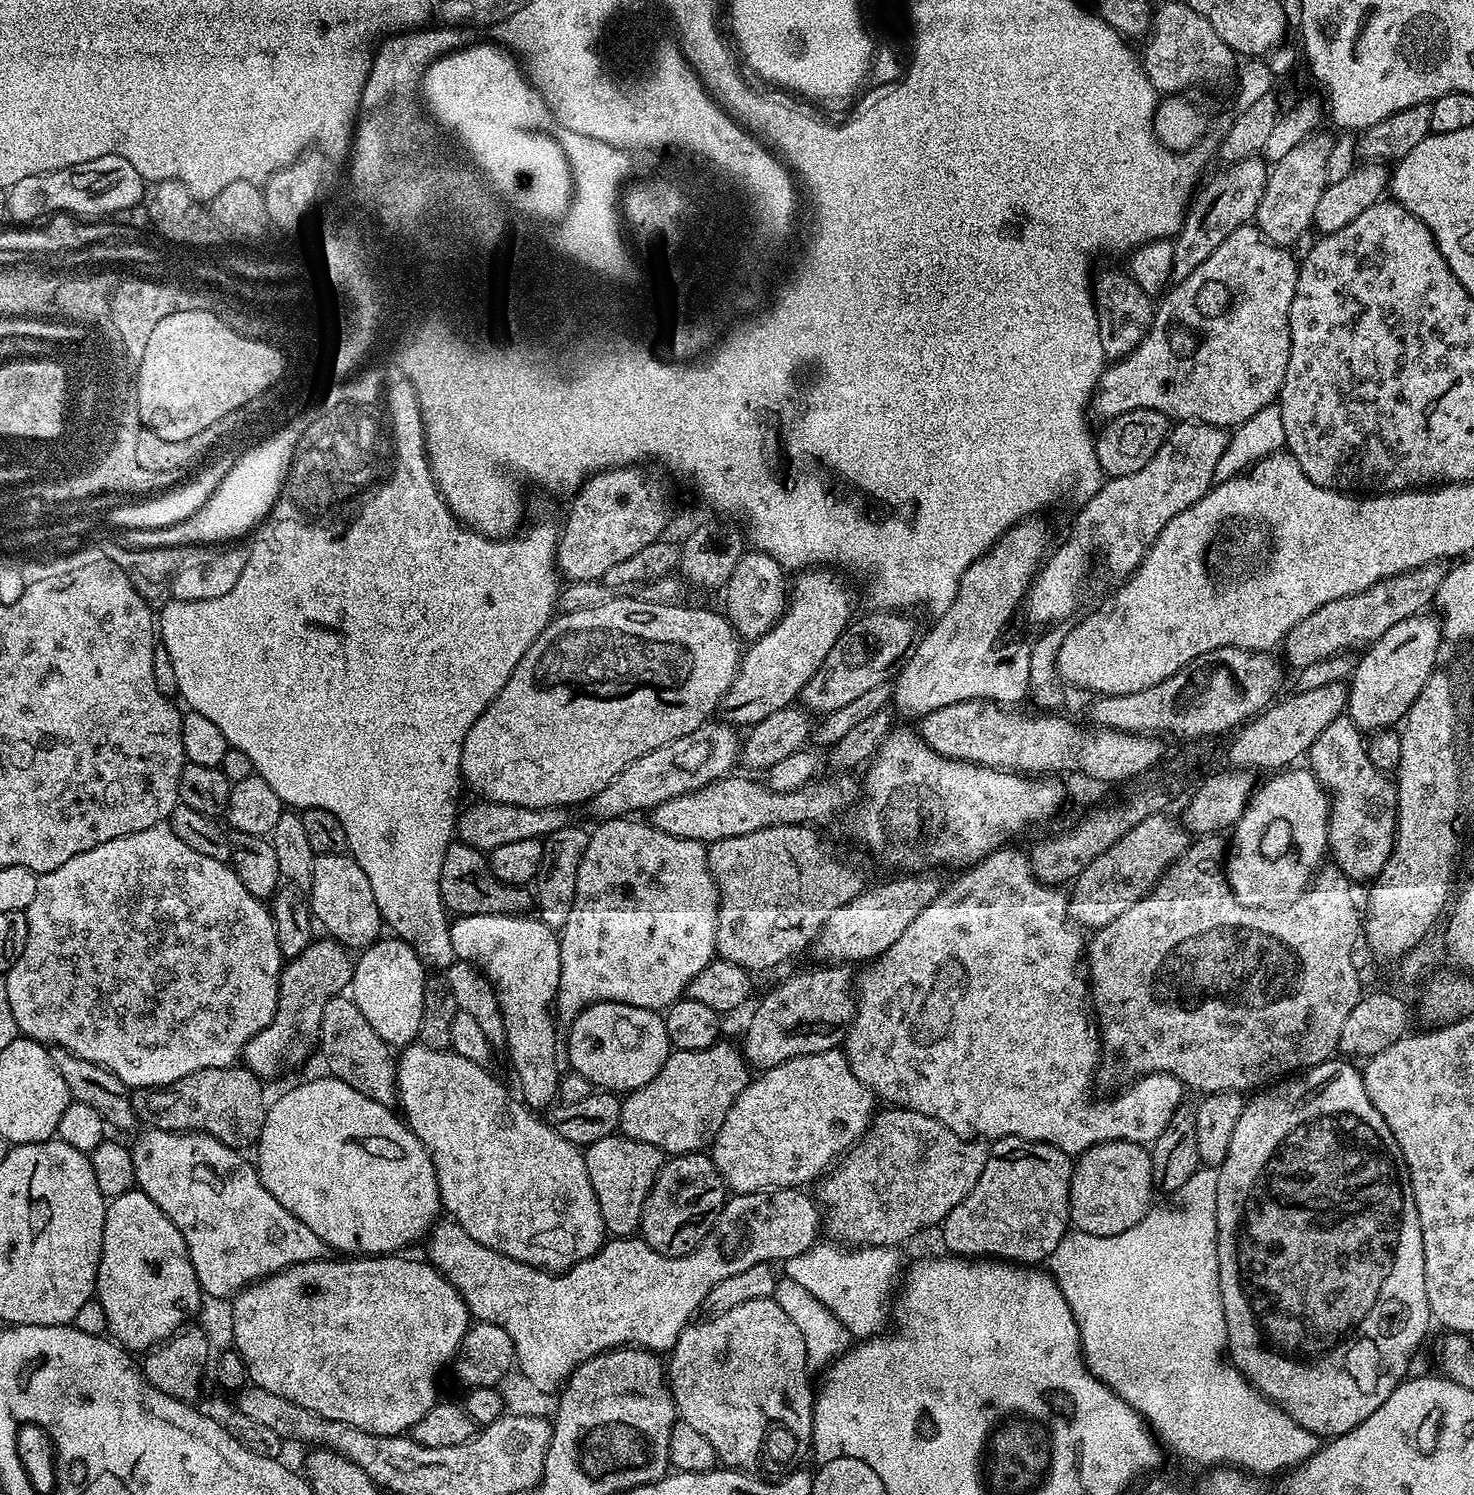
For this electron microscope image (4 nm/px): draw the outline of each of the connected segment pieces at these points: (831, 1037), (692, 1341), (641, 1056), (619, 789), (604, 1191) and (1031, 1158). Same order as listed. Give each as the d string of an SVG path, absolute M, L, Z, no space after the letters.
M816 966L788 976L760 1000L748 1020L742 1051L753 1069L767 1070L806 1054L830 1052L841 1047L856 1015L854 976L844 966Z
M775 1299L767 1300L751 1300L750 1302L742 1302L742 1306L734 1306L734 1310L726 1310L725 1312L717 1312L709 1315L708 1320L697 1319L682 1330L682 1334L678 1338L678 1342L671 1350L670 1359L666 1364L666 1379L669 1389L672 1393L672 1401L676 1404L676 1411L679 1419L685 1420L693 1430L699 1430L710 1446L714 1446L717 1461L724 1465L728 1460L728 1432L754 1432L754 1436L762 1436L762 1422L772 1424L772 1430L778 1430L778 1422L788 1424L794 1430L802 1430L802 1436L812 1434L812 1412L802 1412L800 1410L812 1410L812 1402L814 1399L813 1385L808 1385L808 1372L810 1373L810 1365L808 1355L806 1354L806 1342L802 1342L802 1334L798 1330L798 1326L794 1326L794 1322L790 1322L790 1318L782 1311L782 1306L776 1304Z
M590 1004L578 1014L567 1032L571 1071L605 1092L627 1094L646 1086L662 1070L670 1051L663 1015L629 1004Z
M709 722L698 730L678 738L674 742L666 742L666 746L658 746L658 750L650 750L650 754L642 754L606 790L602 790L590 802L590 809L601 821L613 818L628 818L633 814L644 814L657 808L670 798L678 798L687 792L704 788L715 780L723 780L737 767L740 755L741 737L736 737L737 729L727 722Z
M617 1134L587 1145L583 1154L586 1174L590 1178L590 1186L594 1186L605 1229L616 1238L631 1237L640 1227L644 1203L666 1159L665 1153L646 1142Z
M1017 1136L1003 1137L991 1145L986 1166L974 1182L974 1190L946 1214L940 1236L949 1253L965 1258L995 1258L1025 1266L1036 1266L1054 1254L1054 1246L1069 1231L1068 1191L1072 1181L1073 1157L1049 1144L1037 1144Z

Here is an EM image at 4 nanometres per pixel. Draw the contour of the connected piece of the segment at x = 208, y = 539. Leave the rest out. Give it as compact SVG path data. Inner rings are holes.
M260 447L259 451L244 457L244 460L237 464L234 470L230 470L218 483L205 504L184 521L158 529L131 529L131 547L154 548L182 546L183 544L220 546L225 542L239 541L236 540L239 536L246 535L247 537L275 506L291 462L292 460L284 460L276 464L274 456L270 456L268 450ZM270 464L272 466L276 464L276 472L270 472Z

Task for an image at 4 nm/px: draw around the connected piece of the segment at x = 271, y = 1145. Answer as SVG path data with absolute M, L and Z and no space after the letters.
M321 1074L317 1080L308 1080L305 1084L296 1084L289 1092L284 1092L276 1101L267 1105L264 1114L264 1125L262 1134L254 1145L256 1157L256 1175L262 1182L266 1190L284 1207L290 1215L298 1222L306 1222L314 1234L318 1234L321 1244L328 1245L329 1249L336 1254L347 1254L352 1258L361 1256L387 1256L399 1253L407 1244L412 1244L415 1240L423 1241L431 1233L438 1217L442 1212L440 1203L440 1191L438 1190L438 1178L436 1177L436 1167L430 1158L423 1142L416 1137L411 1128L399 1115L392 1113L393 1109L389 1105L374 1102L374 1098L366 1098L366 1094L358 1094L354 1086L342 1082L337 1076Z

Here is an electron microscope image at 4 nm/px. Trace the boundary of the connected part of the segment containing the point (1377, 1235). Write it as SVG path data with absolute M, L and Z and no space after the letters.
M1336 1059L1323 1060L1303 1074L1281 1079L1257 1091L1251 1097L1253 1100L1245 1103L1242 1118L1238 1118L1238 1126L1234 1126L1234 1138L1230 1138L1230 1150L1218 1166L1216 1203L1218 1282L1222 1310L1226 1314L1227 1355L1248 1383L1317 1438L1345 1436L1366 1422L1366 1418L1370 1418L1370 1414L1374 1414L1374 1410L1378 1410L1378 1406L1382 1406L1382 1402L1386 1402L1386 1398L1390 1398L1392 1391L1409 1375L1408 1363L1419 1350L1428 1332L1428 1324L1433 1323L1426 1298L1422 1226L1418 1222L1418 1210L1408 1181L1408 1167L1400 1159L1398 1142L1394 1142L1390 1126L1386 1126L1382 1114L1374 1110L1370 1094L1366 1094L1361 1069L1355 1068L1352 1065L1355 1063L1347 1059Z

